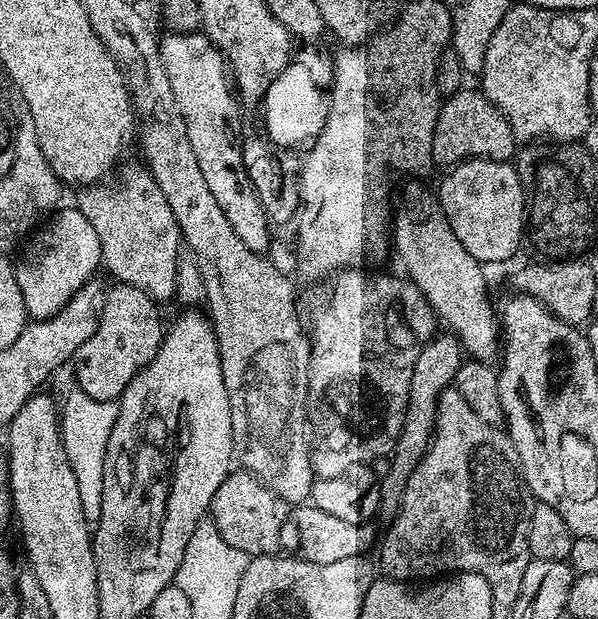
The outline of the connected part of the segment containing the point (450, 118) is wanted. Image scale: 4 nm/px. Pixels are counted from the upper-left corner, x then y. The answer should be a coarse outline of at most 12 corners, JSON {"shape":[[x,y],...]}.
{"shape":[[478,88],[440,104],[432,162],[510,162],[517,140]]}

